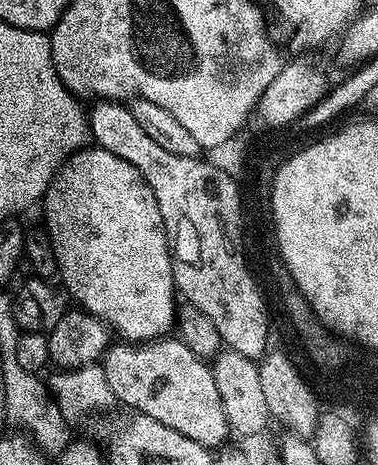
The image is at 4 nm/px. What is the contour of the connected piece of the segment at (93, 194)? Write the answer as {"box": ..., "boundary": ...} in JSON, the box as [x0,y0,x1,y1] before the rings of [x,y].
{"box":[43,145,179,343],"boundary":[[[96,145],[86,146],[74,155],[69,156],[61,164],[61,170],[53,178],[53,182],[50,183],[48,191],[43,196],[44,203],[45,220],[43,220],[43,226],[49,233],[49,241],[57,258],[59,279],[62,279],[60,282],[63,284],[64,290],[71,296],[72,302],[74,299],[77,302],[74,304],[78,308],[88,311],[90,315],[94,315],[97,319],[102,319],[110,332],[117,334],[118,331],[121,334],[118,336],[122,340],[143,343],[151,339],[168,336],[174,330],[175,316],[179,306],[178,300],[173,300],[173,295],[175,296],[173,256],[169,245],[169,237],[165,234],[165,222],[159,213],[159,201],[155,201],[155,193],[151,189],[151,185],[147,185],[147,181],[143,181],[139,169],[135,169],[135,165],[123,161],[123,157],[115,157],[115,153],[107,153],[107,149]]]}

